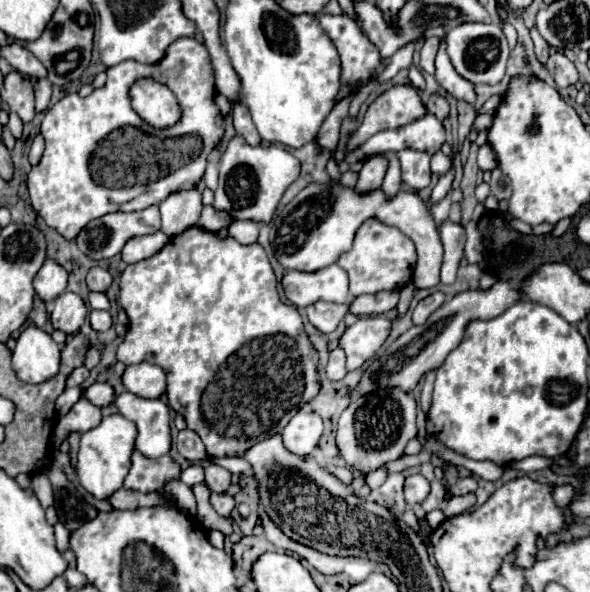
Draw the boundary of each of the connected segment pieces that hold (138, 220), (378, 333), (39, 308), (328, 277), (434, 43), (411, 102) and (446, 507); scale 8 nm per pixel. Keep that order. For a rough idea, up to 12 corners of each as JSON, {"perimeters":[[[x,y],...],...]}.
{"perimeters":[[[156,205],[94,219],[78,233],[78,249],[110,259],[128,239],[160,231]],[[384,315],[360,317],[340,337],[346,367],[372,359],[390,335]],[[36,295],[30,311],[32,323],[42,327],[48,319],[46,303]],[[338,265],[314,273],[284,271],[286,299],[296,307],[348,301]],[[424,37],[420,49],[420,69],[428,75],[434,67],[438,37]],[[392,85],[368,107],[348,149],[422,117],[418,93]],[[474,493],[450,497],[442,503],[446,517],[460,515],[476,503]]]}

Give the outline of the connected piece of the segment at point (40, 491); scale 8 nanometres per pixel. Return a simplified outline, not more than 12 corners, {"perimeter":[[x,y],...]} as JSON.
{"perimeter":[[44,473],[32,477],[32,489],[44,509],[54,504],[53,489]]}

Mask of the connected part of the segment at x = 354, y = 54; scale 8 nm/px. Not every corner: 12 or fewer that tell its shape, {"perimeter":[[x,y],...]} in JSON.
{"perimeter":[[348,15],[320,25],[342,61],[342,91],[380,67],[378,49]]}

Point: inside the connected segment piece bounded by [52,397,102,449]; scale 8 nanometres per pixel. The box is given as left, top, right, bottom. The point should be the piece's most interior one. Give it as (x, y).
(83, 416)

